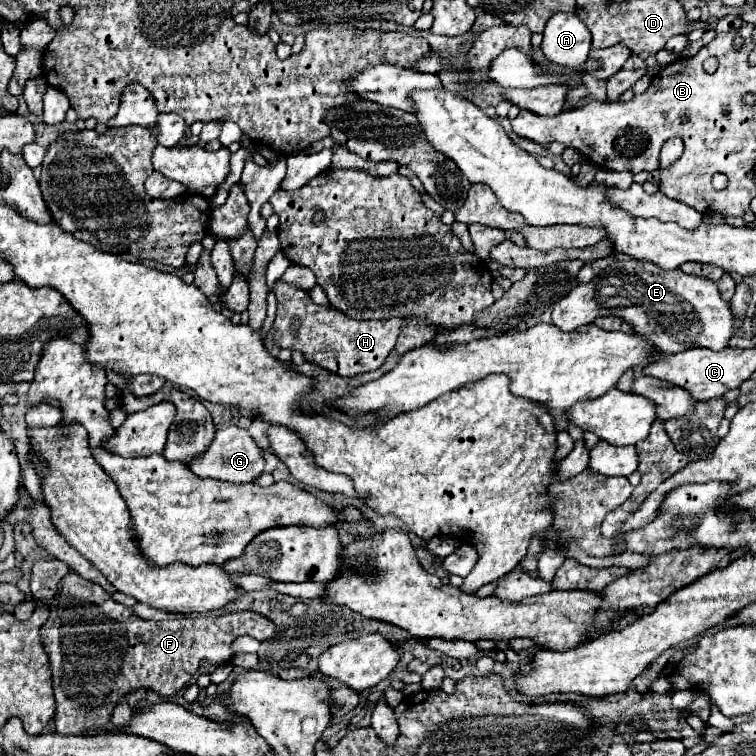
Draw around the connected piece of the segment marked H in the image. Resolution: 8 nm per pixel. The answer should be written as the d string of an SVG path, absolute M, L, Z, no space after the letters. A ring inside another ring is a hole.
M286 282L274 284L274 294L278 302L278 312L274 320L276 342L280 348L300 350L308 362L320 364L322 368L336 372L340 376L358 376L370 370L376 370L392 352L398 332L402 330L402 320L352 320L346 314L334 310L332 306L318 306L310 300L308 294L290 286ZM298 318L298 334L290 332L290 322Z

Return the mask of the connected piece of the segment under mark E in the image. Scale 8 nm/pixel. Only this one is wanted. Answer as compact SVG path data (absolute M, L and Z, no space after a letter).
M636 258L616 260L592 282L578 284L552 308L552 322L564 332L592 324L598 316L622 318L638 334L650 336L652 344L664 354L676 354L696 346L722 350L728 346L736 322L730 304L720 298L720 290L714 282L688 276L680 268L662 270L652 262L640 262Z

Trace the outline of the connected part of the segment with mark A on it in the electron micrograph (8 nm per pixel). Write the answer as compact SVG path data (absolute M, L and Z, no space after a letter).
M558 12L546 24L542 52L558 66L578 68L590 52L590 30L574 12Z

